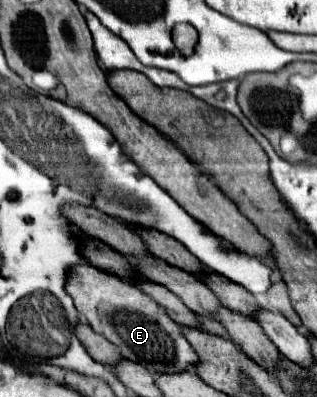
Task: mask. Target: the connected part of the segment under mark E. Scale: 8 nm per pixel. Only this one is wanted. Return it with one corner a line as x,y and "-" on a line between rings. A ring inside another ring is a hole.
83,262
71,270
65,290
73,298
75,308
81,312
81,318
95,332
103,334
111,344
115,344
127,360
147,366
153,376
185,372
189,370
189,366
195,366
199,362
195,350
183,336
181,326
173,322
167,312
135,284
107,274
91,266
89,262
-
97,304
103,304
107,322
97,316

